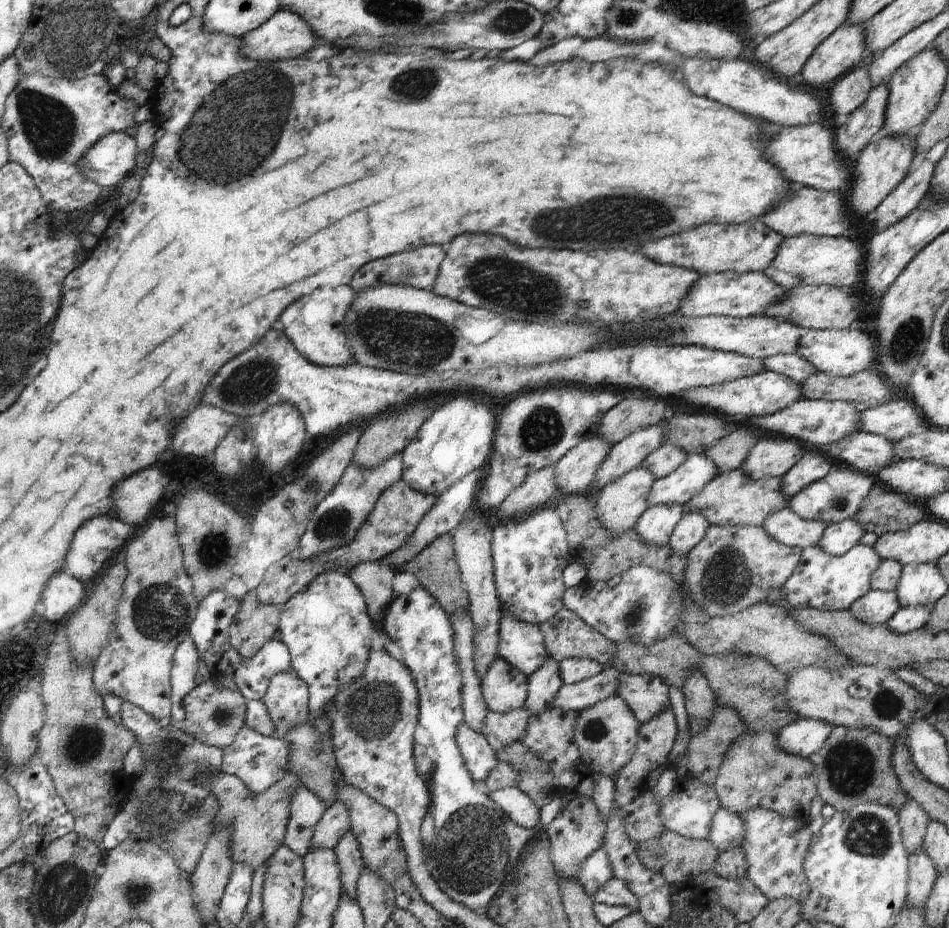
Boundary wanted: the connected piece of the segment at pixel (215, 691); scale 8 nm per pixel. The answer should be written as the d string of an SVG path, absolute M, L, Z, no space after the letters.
M218 675L212 676L211 679L196 685L194 690L184 697L183 707L186 714L179 727L202 744L225 749L234 742L236 733L249 722L246 719L247 700L242 693L227 689L220 682L221 678Z

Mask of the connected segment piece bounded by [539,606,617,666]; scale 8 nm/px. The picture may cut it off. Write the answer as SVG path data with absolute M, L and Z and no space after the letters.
M562 607L552 620L539 625L540 632L550 658L561 661L564 659L578 657L579 659L594 659L602 666L610 664L615 657L616 643L608 640L594 628L589 627L575 612Z

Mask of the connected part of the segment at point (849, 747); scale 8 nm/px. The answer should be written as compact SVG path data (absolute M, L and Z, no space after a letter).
M833 727L824 746L811 754L817 777L817 795L836 811L847 811L862 803L880 803L898 812L907 803L907 794L901 787L891 763L893 744L896 740L874 732L872 729Z

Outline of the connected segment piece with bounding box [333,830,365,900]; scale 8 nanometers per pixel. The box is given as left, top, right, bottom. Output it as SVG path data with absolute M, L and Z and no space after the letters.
M350 830L346 831L333 851L337 856L343 892L356 900L357 882L365 862L355 834Z

